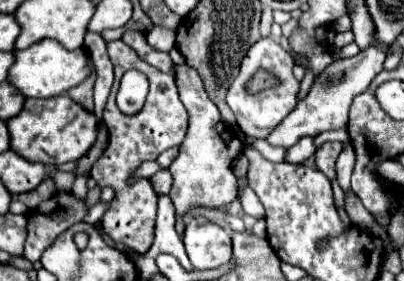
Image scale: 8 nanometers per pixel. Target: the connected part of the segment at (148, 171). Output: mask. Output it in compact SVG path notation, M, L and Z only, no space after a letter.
M146 161L142 163L136 172L132 175L129 182L134 182L137 178L151 178L156 172L162 169L156 161Z

